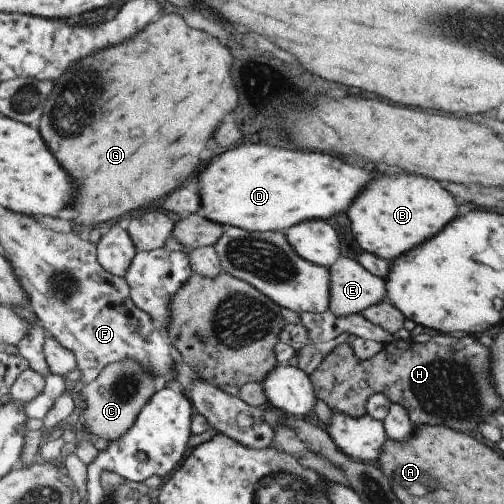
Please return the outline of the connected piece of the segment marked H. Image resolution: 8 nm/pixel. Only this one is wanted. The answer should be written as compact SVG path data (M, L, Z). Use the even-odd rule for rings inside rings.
M435 334L424 343L416 343L410 338L392 340L368 360L361 360L347 342L339 343L308 376L315 392L315 398L321 400L330 412L343 412L347 416L360 417L366 414L365 401L371 394L382 394L390 403L400 404L407 411L412 425L445 424L447 428L471 432L476 430L487 414L493 414L501 408L503 400L493 390L493 378L489 374L489 350L481 346L475 338L469 336Z

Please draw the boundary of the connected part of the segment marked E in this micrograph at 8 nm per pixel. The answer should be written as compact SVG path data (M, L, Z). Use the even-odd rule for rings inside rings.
M340 255L327 269L331 273L328 310L335 316L360 314L385 299L385 281L373 276L356 260Z

